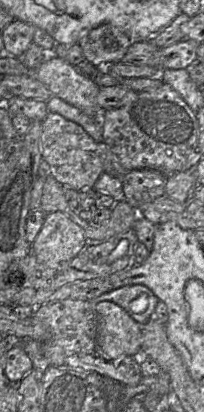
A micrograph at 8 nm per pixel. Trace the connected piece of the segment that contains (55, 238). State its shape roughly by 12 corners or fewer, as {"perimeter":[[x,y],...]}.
{"perimeter":[[65,213],[46,214],[32,243],[40,263],[59,264],[86,245]]}

